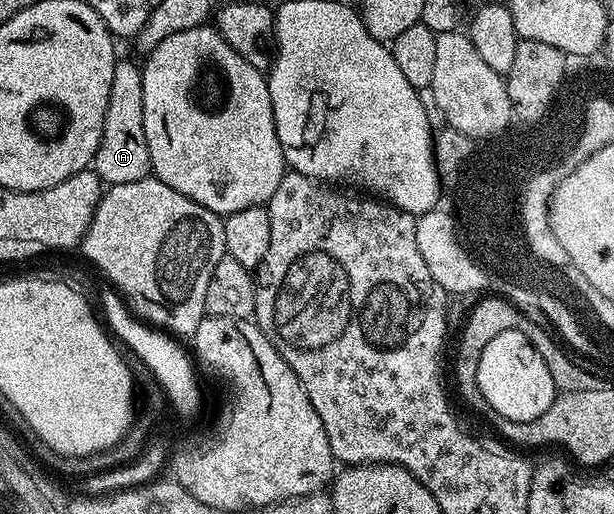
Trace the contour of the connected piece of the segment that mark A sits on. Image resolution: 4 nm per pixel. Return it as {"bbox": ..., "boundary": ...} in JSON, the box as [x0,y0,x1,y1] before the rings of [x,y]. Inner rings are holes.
{"bbox":[92,58,151,187],"boundary":[[[119,58],[112,73],[112,89],[108,89],[108,109],[104,113],[104,129],[100,137],[100,145],[94,154],[92,170],[98,174],[103,184],[115,187],[128,185],[128,181],[140,181],[151,174],[148,141],[144,137],[144,85],[142,84],[142,68],[136,62]]]}

